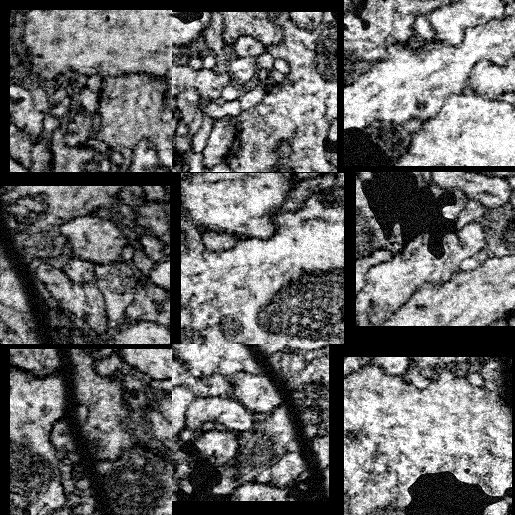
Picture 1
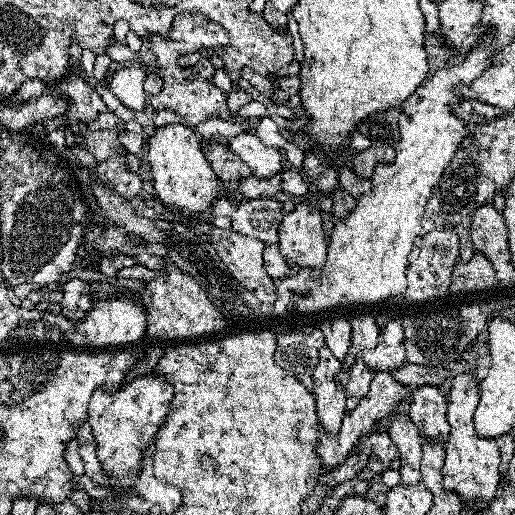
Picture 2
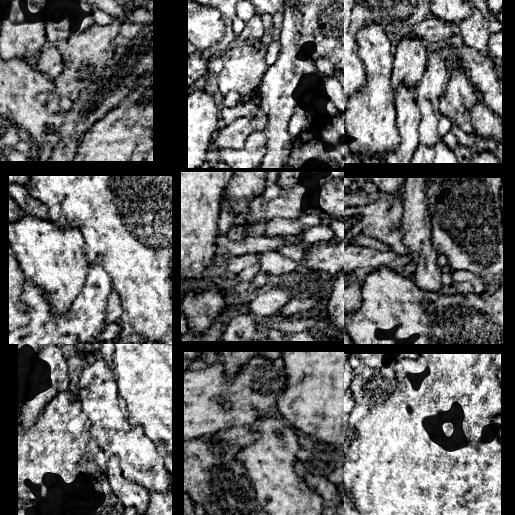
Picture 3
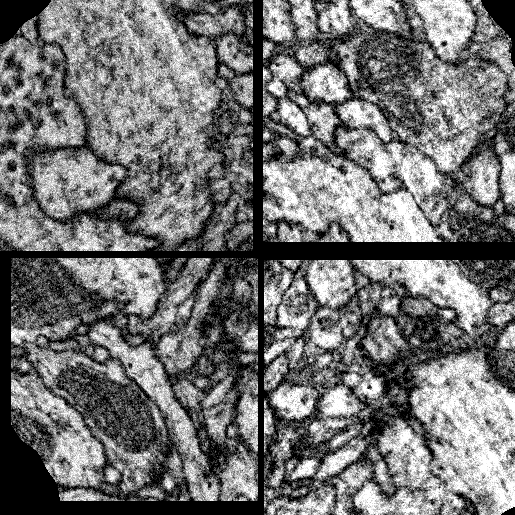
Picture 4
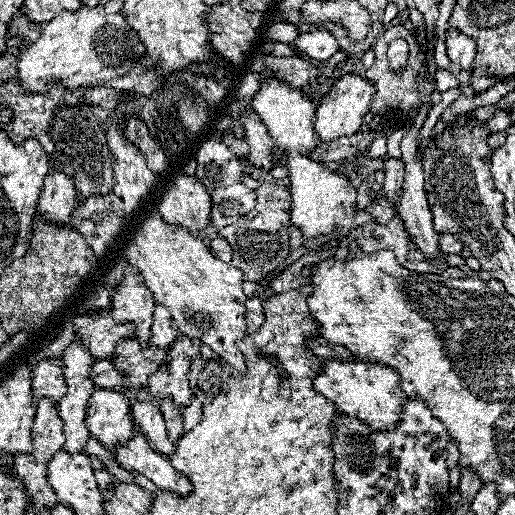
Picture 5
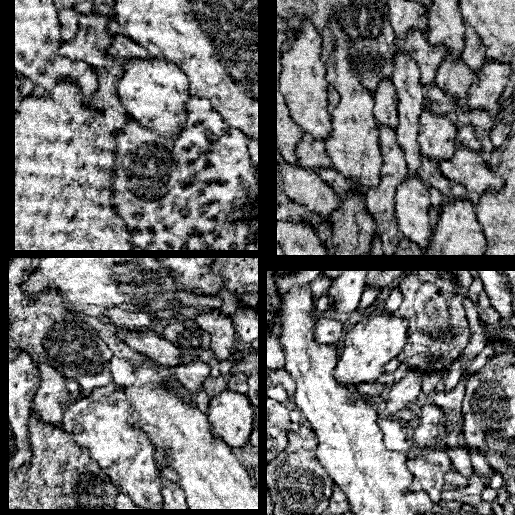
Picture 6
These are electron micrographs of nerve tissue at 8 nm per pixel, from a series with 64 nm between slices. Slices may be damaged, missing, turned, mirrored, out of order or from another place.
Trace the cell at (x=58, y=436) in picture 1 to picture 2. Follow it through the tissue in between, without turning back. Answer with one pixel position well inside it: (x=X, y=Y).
(x=76, y=302)

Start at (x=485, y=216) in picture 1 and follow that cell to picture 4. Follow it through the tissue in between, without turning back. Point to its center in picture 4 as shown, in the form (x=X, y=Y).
(x=506, y=266)

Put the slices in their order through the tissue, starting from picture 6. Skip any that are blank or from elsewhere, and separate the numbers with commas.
6, 5, 4, 3, 2, 1

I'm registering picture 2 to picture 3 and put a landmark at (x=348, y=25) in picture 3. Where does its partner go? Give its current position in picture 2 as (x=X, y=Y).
(x=495, y=361)

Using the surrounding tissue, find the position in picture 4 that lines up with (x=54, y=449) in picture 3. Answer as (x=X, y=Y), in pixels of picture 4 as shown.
(x=443, y=111)

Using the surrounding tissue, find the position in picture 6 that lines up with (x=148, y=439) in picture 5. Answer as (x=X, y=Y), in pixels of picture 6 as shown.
(x=468, y=157)

